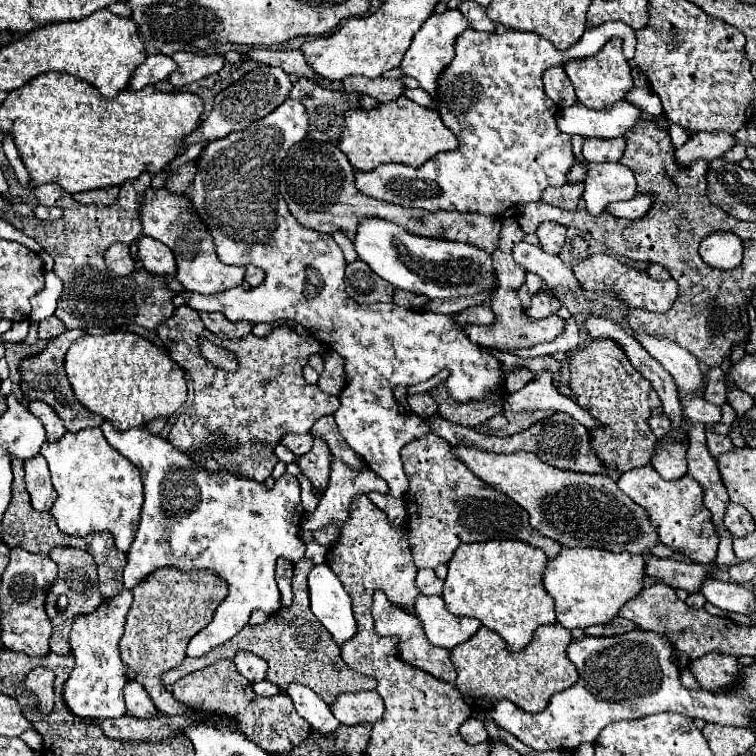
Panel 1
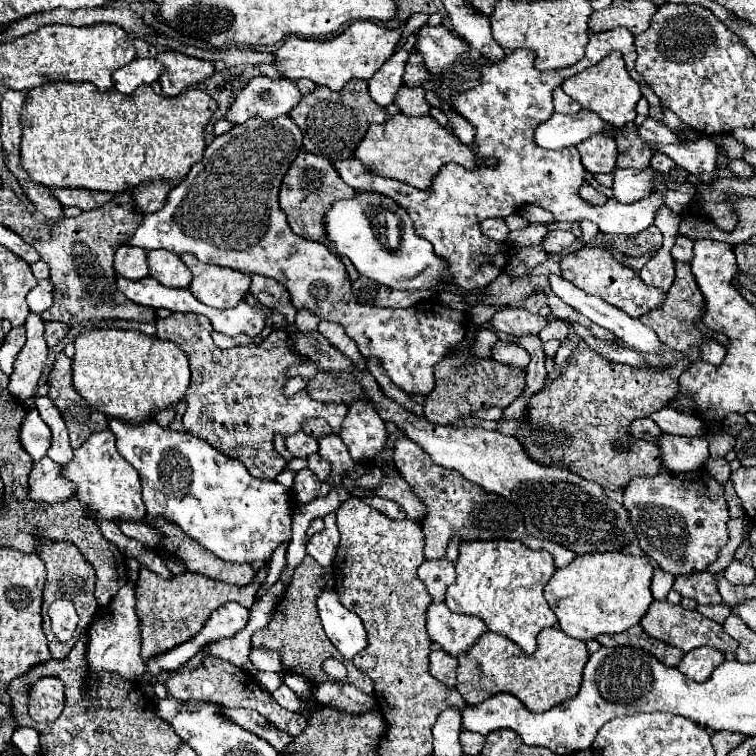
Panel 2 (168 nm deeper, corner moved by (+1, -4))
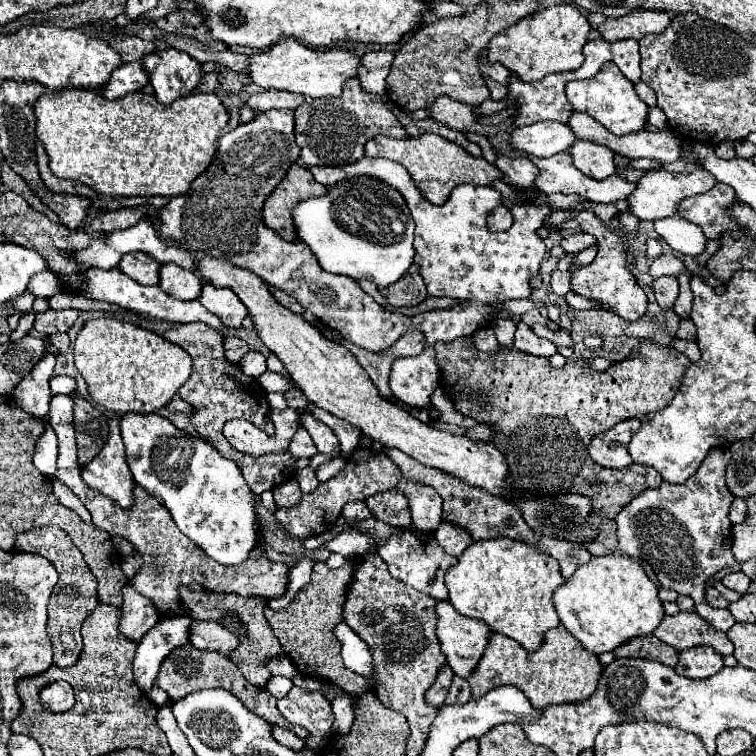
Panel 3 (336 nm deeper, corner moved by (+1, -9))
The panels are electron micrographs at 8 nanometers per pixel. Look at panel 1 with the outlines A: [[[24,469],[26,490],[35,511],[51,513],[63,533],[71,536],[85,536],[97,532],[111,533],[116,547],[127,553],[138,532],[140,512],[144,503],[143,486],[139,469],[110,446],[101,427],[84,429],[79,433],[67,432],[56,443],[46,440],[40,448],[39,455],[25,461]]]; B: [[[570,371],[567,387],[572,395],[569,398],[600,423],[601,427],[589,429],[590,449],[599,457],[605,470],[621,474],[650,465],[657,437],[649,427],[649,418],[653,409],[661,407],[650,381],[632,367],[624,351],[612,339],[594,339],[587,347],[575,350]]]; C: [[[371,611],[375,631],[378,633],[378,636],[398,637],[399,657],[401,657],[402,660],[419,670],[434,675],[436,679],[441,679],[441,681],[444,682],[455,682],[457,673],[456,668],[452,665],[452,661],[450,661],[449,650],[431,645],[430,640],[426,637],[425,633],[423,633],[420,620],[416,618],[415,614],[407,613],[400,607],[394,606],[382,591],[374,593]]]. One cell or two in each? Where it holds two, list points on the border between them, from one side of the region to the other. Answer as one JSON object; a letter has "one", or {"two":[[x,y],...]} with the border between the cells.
{"A":{"two":[[39,453],[47,463],[50,480],[53,489],[57,493],[57,497],[49,512]]},"B":"one","C":"one"}

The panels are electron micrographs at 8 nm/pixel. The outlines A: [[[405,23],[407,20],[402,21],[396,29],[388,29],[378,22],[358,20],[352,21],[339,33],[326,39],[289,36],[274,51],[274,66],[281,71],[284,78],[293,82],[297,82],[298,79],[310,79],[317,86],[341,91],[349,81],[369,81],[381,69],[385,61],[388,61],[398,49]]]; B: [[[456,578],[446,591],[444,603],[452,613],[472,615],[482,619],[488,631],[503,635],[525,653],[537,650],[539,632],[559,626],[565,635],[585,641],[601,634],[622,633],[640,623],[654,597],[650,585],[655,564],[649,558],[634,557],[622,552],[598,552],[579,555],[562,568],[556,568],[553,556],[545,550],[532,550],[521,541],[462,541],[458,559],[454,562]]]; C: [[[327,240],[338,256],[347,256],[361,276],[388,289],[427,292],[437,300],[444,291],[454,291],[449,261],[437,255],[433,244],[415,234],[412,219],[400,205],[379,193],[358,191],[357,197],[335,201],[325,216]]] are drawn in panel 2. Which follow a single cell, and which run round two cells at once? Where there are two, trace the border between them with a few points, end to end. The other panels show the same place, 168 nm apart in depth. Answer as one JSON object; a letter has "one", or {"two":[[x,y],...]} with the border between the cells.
{"A":"one","B":{"two":[[556,568],[543,587],[543,595],[548,607],[557,619],[557,624]]},"C":"one"}

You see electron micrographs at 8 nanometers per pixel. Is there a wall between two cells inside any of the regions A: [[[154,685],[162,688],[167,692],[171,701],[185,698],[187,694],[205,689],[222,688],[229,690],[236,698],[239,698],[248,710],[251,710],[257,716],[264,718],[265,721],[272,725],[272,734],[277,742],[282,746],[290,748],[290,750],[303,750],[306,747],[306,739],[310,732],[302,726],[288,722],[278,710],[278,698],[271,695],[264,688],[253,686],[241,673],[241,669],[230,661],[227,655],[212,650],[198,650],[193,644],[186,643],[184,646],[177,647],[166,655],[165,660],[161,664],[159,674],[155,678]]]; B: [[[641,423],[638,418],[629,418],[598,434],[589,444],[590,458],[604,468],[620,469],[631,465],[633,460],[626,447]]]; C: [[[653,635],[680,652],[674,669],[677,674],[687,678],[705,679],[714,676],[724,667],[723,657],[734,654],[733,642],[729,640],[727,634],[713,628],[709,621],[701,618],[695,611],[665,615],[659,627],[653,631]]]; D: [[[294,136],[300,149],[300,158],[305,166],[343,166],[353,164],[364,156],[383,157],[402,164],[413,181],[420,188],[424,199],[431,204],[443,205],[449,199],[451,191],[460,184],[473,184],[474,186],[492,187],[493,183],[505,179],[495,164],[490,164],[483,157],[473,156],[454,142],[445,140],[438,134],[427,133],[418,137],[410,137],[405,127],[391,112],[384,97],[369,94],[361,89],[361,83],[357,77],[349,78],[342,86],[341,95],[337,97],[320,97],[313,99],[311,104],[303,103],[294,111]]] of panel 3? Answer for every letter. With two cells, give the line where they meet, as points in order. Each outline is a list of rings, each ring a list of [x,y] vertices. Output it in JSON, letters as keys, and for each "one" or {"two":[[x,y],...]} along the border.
{"A":{"two":[[272,725],[290,729],[305,740]]},"B":"one","C":{"two":[[680,652],[695,645],[710,645],[723,656]]},"D":{"two":[[409,137],[393,138],[377,134],[364,145],[365,155]]}}

